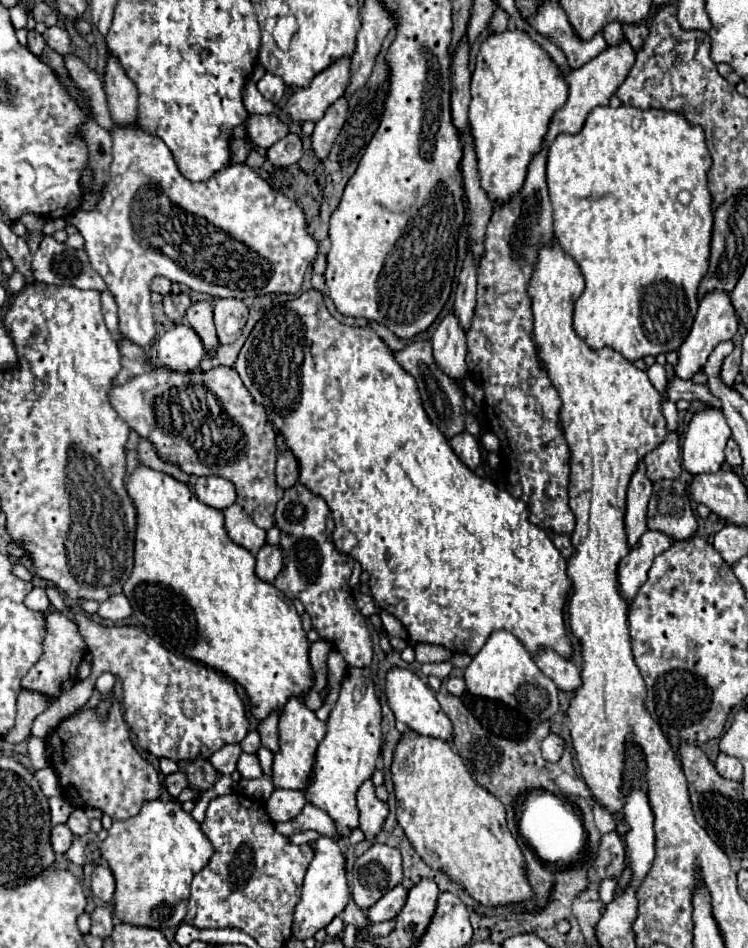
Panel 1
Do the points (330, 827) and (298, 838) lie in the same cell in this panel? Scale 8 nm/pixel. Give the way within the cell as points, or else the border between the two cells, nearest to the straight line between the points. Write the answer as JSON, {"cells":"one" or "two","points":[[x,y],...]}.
{"cells":"two","points":[[288,837],[292,836],[293,834],[304,832],[307,830],[315,830],[316,832],[319,832],[321,836]]}

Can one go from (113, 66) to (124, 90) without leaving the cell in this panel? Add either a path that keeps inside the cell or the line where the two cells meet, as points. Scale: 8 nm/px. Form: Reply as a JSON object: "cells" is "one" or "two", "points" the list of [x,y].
{"cells":"one","points":[[118,78]]}

